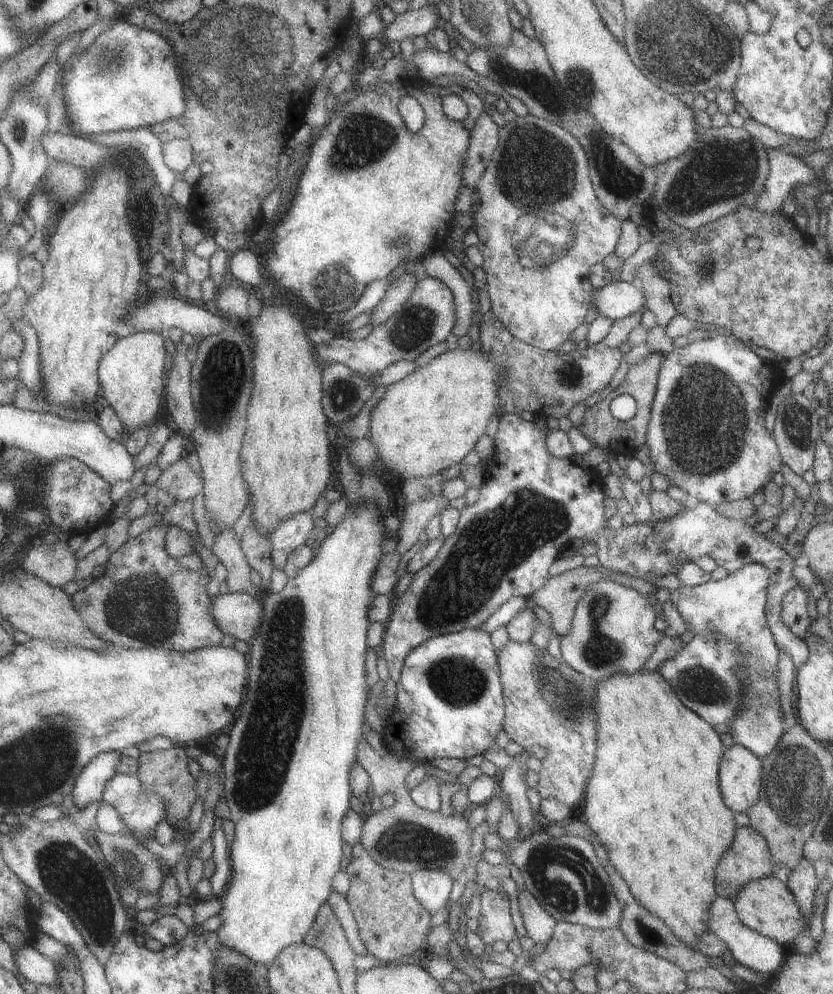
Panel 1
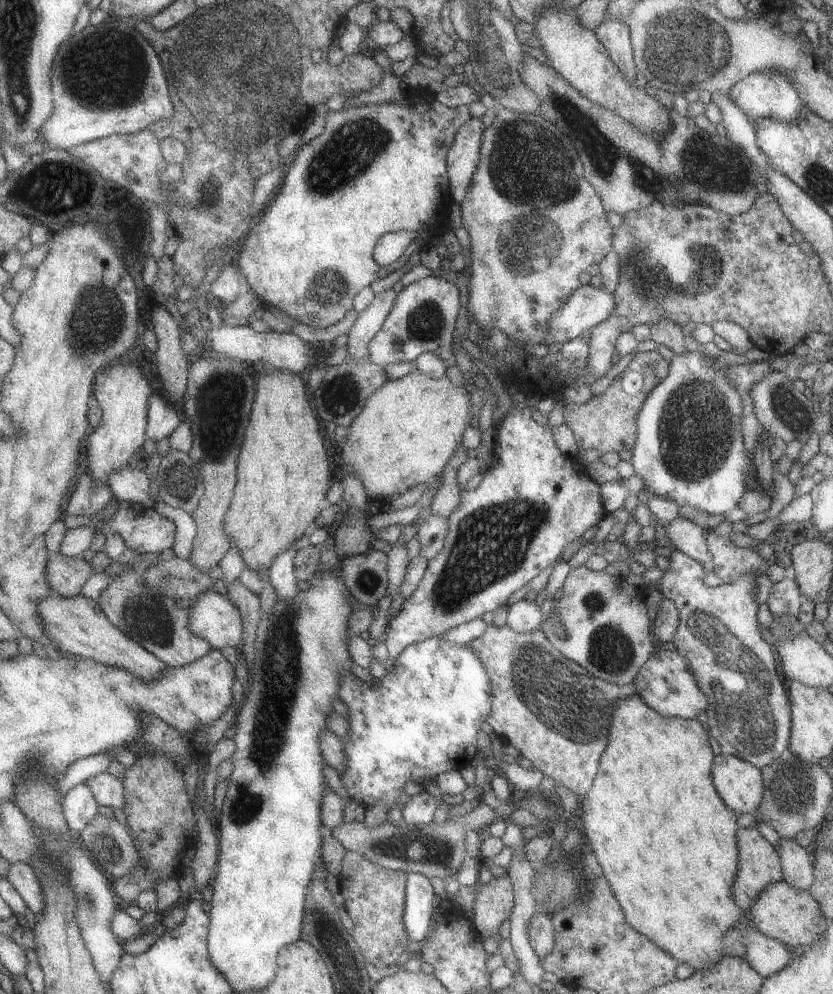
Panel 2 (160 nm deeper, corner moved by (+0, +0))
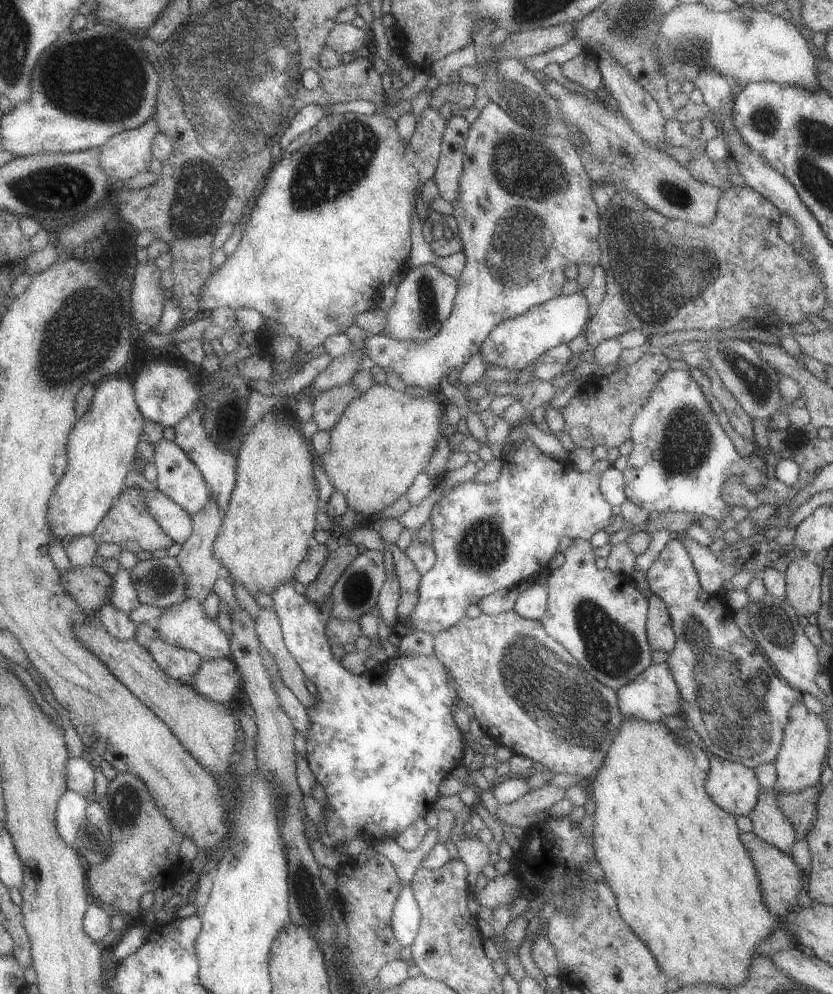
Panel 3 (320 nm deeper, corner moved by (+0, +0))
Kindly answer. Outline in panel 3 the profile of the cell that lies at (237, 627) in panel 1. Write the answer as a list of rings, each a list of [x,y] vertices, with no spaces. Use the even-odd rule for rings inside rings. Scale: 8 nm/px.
[[[193,598],[185,599],[175,605],[162,609],[160,615],[150,622],[154,634],[160,641],[166,642],[170,647],[179,647],[198,654],[201,659],[217,660],[229,658],[229,637],[217,627],[216,620],[211,621],[202,612],[201,603]]]

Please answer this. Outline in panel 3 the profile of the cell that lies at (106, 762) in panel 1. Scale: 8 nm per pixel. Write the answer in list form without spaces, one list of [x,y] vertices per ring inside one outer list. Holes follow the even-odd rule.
[[[65,790],[59,797],[54,814],[56,833],[71,848],[80,834],[82,820],[86,815],[85,799],[76,792]]]

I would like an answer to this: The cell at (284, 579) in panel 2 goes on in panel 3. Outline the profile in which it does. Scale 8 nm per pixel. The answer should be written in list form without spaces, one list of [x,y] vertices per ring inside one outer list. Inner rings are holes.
[[[289,580],[282,585],[279,585],[270,594],[273,611],[278,616],[280,629],[282,632],[282,639],[285,643],[286,649],[291,653],[291,656],[295,659],[295,662],[302,670],[304,677],[307,680],[311,680],[313,686],[315,686],[315,702],[306,708],[307,713],[307,726],[305,738],[305,756],[307,766],[309,770],[314,774],[313,778],[316,782],[321,784],[323,792],[325,793],[325,804],[328,809],[323,810],[325,816],[320,818],[320,823],[317,825],[316,831],[318,841],[327,848],[333,848],[340,851],[341,846],[347,840],[353,840],[353,838],[360,838],[359,834],[362,833],[363,839],[366,839],[368,843],[374,843],[379,841],[395,840],[399,833],[402,833],[412,822],[418,819],[423,819],[425,814],[430,810],[435,800],[437,800],[439,794],[439,783],[457,766],[462,762],[462,750],[465,748],[462,744],[462,732],[457,728],[455,721],[452,717],[452,712],[457,709],[453,704],[455,703],[456,692],[454,688],[456,686],[455,681],[447,674],[446,668],[435,658],[433,654],[426,657],[412,656],[411,658],[403,655],[395,655],[395,660],[391,662],[383,662],[379,664],[373,671],[365,671],[363,674],[354,675],[347,672],[339,664],[339,661],[331,655],[329,651],[330,644],[327,642],[324,630],[323,616],[311,601],[308,601],[303,594],[297,594],[291,586],[293,580]]]

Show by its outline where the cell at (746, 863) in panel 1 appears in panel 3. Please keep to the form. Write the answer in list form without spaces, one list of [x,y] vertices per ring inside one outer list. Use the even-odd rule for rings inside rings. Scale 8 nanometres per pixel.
[[[753,831],[739,833],[739,840],[743,843],[744,848],[748,850],[753,861],[764,905],[771,911],[771,914],[779,918],[789,915],[798,906],[798,894],[802,886],[804,873],[799,870],[799,867],[789,854],[784,854],[777,847],[763,842],[753,834]]]

